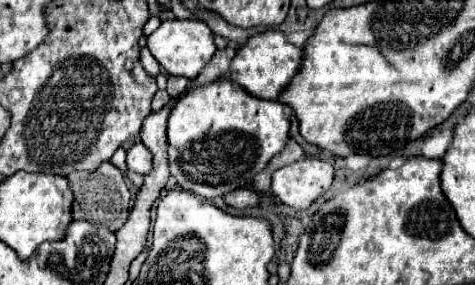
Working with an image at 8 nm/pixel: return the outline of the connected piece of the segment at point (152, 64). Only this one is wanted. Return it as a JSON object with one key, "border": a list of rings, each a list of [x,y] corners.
{"border":[[[143,48],[143,50],[141,50],[141,64],[143,64],[143,68],[147,70],[147,74],[151,74],[153,78],[157,78],[157,76],[159,76],[161,66],[159,66],[159,62],[151,56],[149,48]]]}

